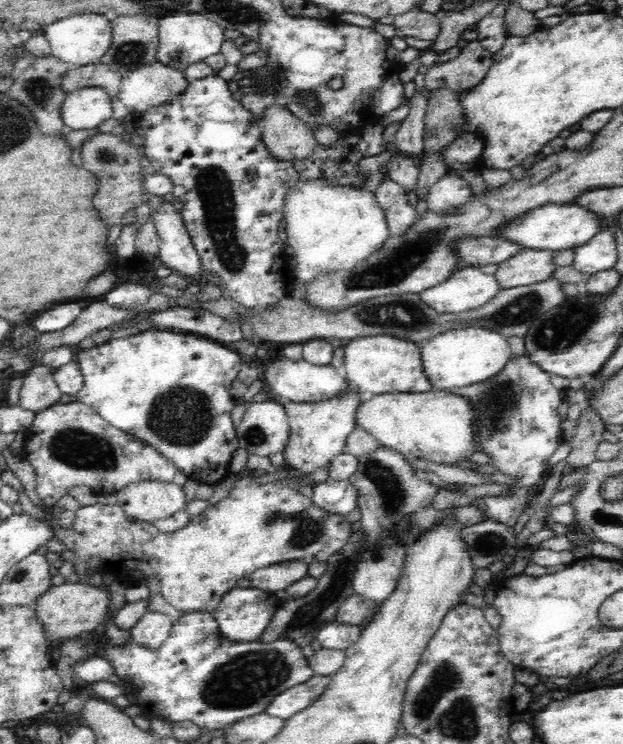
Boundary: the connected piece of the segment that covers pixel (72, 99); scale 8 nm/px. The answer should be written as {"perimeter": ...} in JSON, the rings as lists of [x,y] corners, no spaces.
{"perimeter":[[[78,88],[66,94],[59,114],[72,131],[96,129],[112,118],[112,97],[103,88]]]}

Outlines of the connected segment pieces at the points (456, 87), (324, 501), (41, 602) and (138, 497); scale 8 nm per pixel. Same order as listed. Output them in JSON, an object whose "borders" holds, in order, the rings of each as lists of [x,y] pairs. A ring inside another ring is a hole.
{"borders":[[[[478,40],[471,41],[461,49],[457,58],[430,67],[424,85],[431,91],[438,88],[449,88],[458,93],[470,91],[485,80],[493,63],[491,52],[482,47]]],[[[327,480],[313,488],[313,504],[330,513],[348,515],[358,506],[358,489],[348,481]]],[[[85,581],[63,583],[52,586],[48,592],[37,600],[34,611],[38,621],[45,626],[45,637],[54,644],[60,640],[71,639],[82,633],[94,630],[99,624],[105,623],[108,614],[110,593],[106,585],[94,587]]],[[[136,481],[112,498],[132,521],[154,525],[176,512],[185,511],[185,488],[172,481]]]]}

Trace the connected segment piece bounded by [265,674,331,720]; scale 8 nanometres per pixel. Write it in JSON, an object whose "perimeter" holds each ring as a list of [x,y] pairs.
{"perimeter":[[[314,675],[302,684],[280,693],[266,708],[265,712],[288,720],[297,712],[308,708],[330,684],[331,676]]]}

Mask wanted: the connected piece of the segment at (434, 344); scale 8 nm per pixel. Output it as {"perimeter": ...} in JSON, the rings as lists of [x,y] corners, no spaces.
{"perimeter":[[[458,328],[438,333],[425,341],[421,348],[421,363],[425,375],[438,390],[464,388],[478,381],[488,380],[510,360],[511,352],[506,339],[507,336],[496,329],[486,328]]]}

